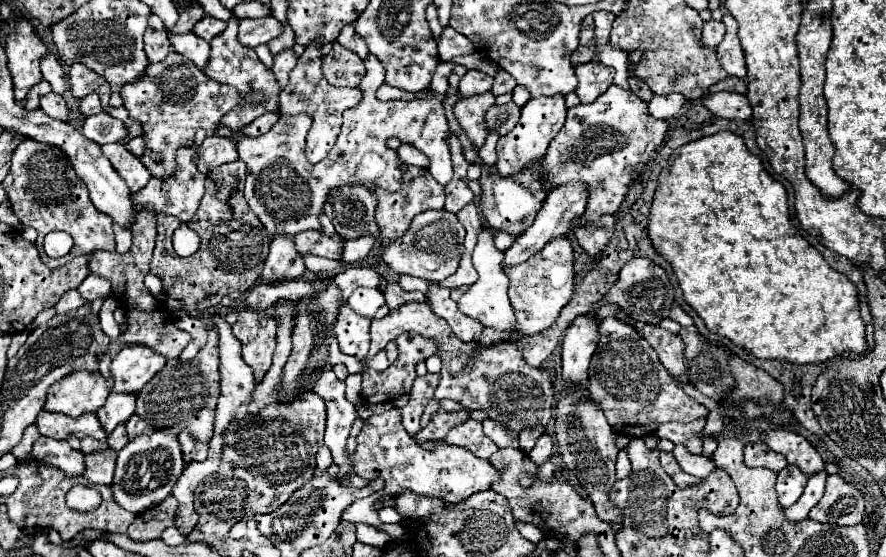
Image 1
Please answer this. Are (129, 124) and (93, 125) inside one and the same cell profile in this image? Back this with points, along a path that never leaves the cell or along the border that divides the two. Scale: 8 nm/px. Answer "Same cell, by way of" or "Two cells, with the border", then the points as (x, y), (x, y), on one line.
Two cells, with the border (118, 143), (118, 140), (121, 140), (122, 138), (126, 137), (126, 128), (124, 128), (123, 121)

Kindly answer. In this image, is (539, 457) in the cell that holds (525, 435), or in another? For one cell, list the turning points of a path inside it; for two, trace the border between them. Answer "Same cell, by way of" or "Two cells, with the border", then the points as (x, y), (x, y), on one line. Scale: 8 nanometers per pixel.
Two cells, with the border (527, 453), (533, 450), (537, 440), (541, 437), (543, 433), (547, 431)

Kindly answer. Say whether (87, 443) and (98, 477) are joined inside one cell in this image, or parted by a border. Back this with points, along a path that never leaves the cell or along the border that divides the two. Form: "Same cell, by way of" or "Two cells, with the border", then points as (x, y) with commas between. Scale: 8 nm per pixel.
Two cells, with the border (85, 455), (93, 454), (95, 451), (104, 451), (107, 450), (109, 447)

